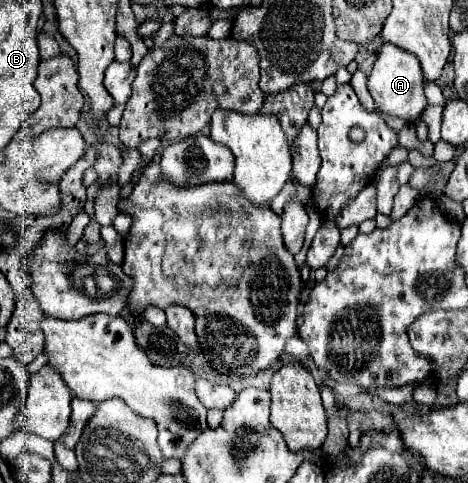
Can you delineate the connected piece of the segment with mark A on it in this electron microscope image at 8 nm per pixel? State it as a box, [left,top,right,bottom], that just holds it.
[366,43,426,121]

